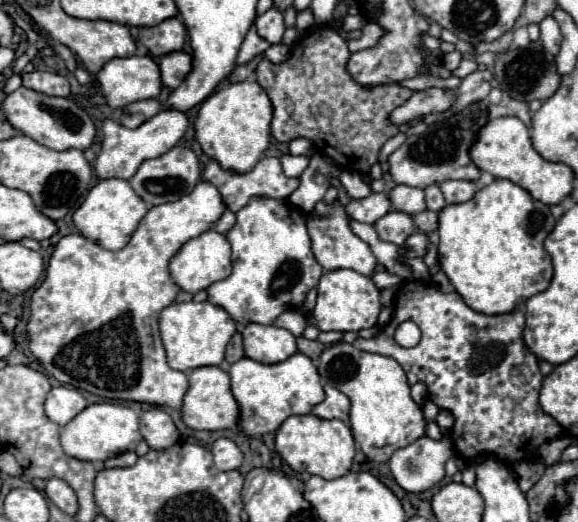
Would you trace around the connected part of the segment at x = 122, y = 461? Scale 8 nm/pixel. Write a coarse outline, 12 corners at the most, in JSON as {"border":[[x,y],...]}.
{"border":[[134,451],[104,461],[104,467],[130,467],[138,459]]}

